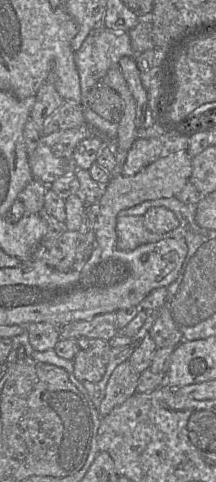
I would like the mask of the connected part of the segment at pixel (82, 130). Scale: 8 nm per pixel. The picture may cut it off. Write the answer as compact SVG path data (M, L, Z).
M88 123L49 135L41 135L36 149L29 157L33 178L49 186L57 178L75 173L78 168L73 157L76 146L84 139L99 135Z

